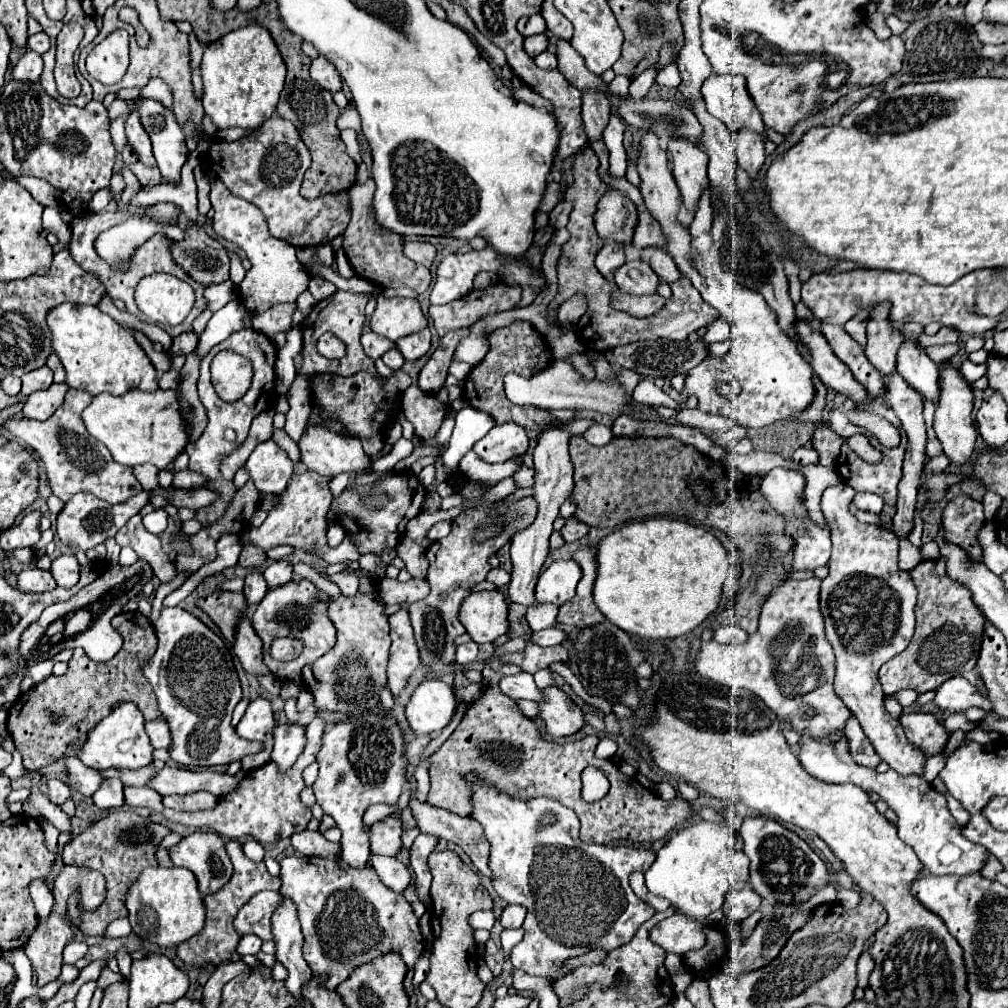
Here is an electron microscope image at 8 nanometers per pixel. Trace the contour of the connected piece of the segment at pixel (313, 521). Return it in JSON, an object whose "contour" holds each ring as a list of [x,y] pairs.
{"contour":[[[300,473],[290,479],[286,493],[282,495],[282,503],[268,513],[266,521],[260,527],[250,527],[240,533],[242,543],[256,545],[262,551],[274,549],[278,545],[292,545],[296,549],[304,549],[310,553],[316,553],[316,557],[324,559],[326,563],[344,563],[344,561],[358,561],[359,552],[354,543],[350,543],[350,537],[345,535],[338,547],[330,547],[326,541],[326,513],[332,503],[332,495],[328,491],[328,477],[322,477],[318,473]]]}

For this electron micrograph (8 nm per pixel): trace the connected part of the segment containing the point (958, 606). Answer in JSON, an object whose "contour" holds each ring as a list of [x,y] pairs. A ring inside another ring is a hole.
{"contour":[[[920,561],[910,571],[910,577],[918,589],[916,633],[906,651],[882,665],[880,683],[884,695],[892,695],[902,689],[914,689],[918,693],[932,691],[942,681],[974,669],[980,653],[984,617],[974,605],[970,591],[946,577],[946,561]]]}

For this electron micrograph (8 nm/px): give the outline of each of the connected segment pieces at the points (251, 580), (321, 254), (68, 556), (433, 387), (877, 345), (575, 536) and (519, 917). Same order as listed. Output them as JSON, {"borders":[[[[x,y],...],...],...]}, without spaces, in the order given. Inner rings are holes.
{"borders":[[[[252,571],[246,575],[246,583],[244,583],[244,595],[246,595],[246,601],[250,605],[256,605],[258,601],[264,599],[268,587],[266,587],[266,581],[262,577],[260,571]]],[[[330,243],[317,246],[316,262],[323,265],[330,266],[335,260],[335,253]]],[[[64,553],[64,555],[60,555],[60,557],[56,557],[52,561],[50,573],[52,573],[52,577],[56,579],[56,583],[60,587],[72,589],[78,583],[80,565],[78,565],[78,561],[76,561],[76,557],[72,553]]],[[[462,329],[462,331],[450,331],[450,335],[440,339],[438,349],[432,353],[428,363],[420,371],[418,385],[420,385],[422,391],[434,393],[434,391],[442,389],[444,379],[448,375],[448,367],[452,363],[452,353],[454,353],[456,345],[460,343],[460,339],[466,337],[466,335],[468,335],[468,329]]],[[[878,303],[870,315],[866,335],[868,335],[868,345],[866,345],[866,357],[868,361],[882,373],[882,375],[892,375],[896,371],[896,353],[906,341],[900,331],[890,327],[888,317],[890,303]]],[[[570,517],[570,519],[566,519],[566,525],[560,529],[560,533],[562,533],[564,541],[568,541],[568,543],[578,541],[580,537],[584,537],[588,533],[588,525],[578,521],[576,517]]],[[[508,905],[508,907],[502,911],[500,925],[502,925],[504,929],[518,929],[518,927],[522,927],[524,917],[526,917],[526,909],[524,909],[522,905]]]]}

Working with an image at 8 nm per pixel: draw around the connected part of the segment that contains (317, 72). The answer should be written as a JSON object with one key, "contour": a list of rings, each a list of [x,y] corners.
{"contour":[[[318,57],[318,59],[312,61],[310,75],[312,75],[312,79],[314,79],[320,87],[328,89],[330,93],[338,93],[338,91],[342,89],[342,79],[340,79],[338,71],[336,71],[334,65],[332,65],[328,59],[324,59],[324,57]]]}

